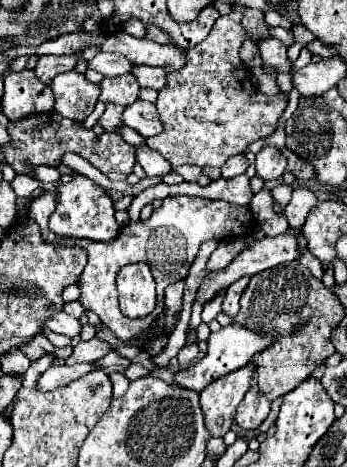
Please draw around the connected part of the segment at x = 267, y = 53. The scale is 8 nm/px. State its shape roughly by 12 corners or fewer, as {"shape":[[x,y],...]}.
{"shape":[[274,38],[258,46],[264,64],[290,72],[288,46]]}

